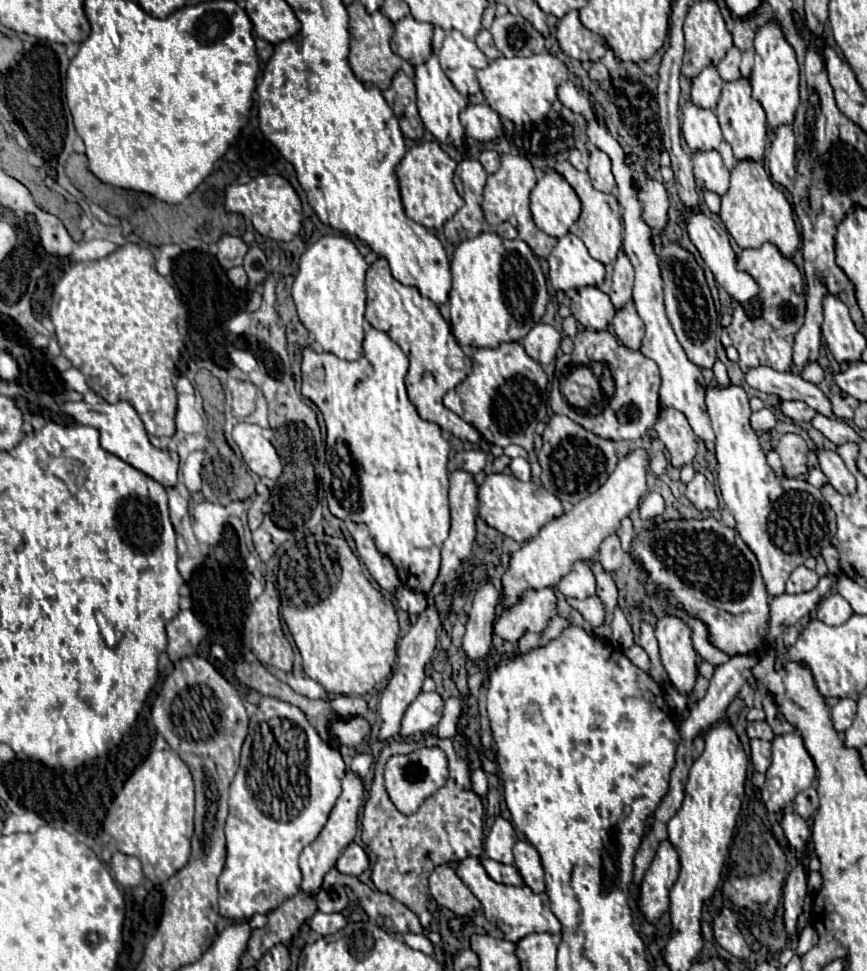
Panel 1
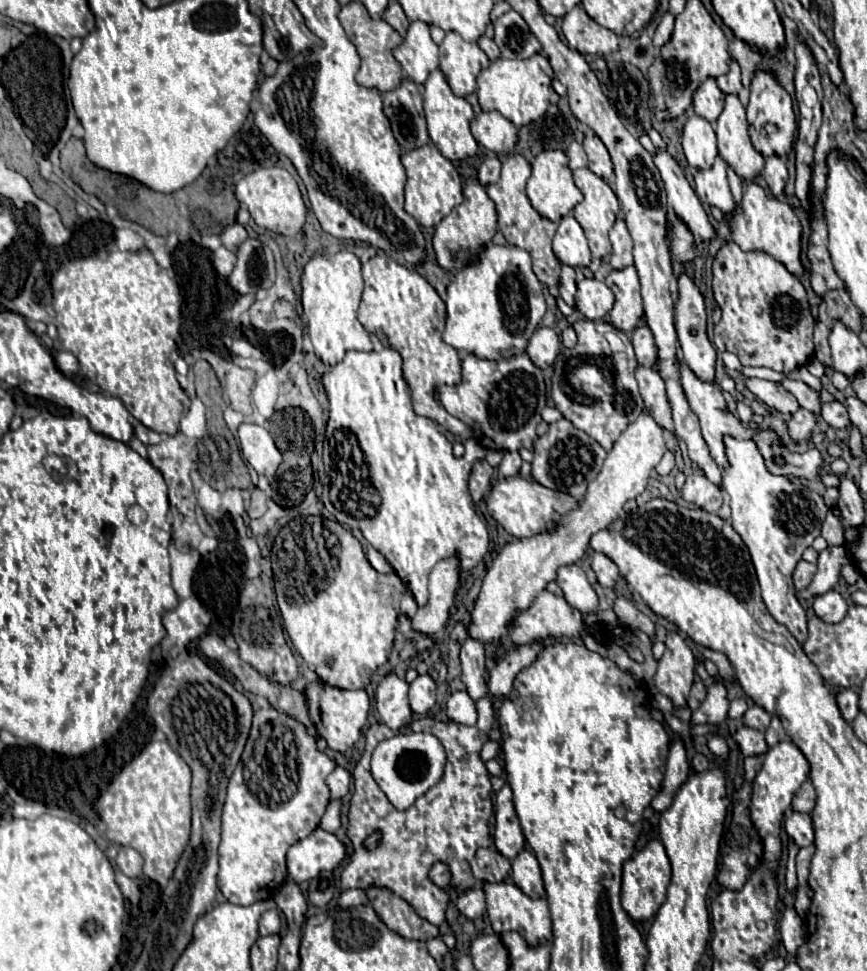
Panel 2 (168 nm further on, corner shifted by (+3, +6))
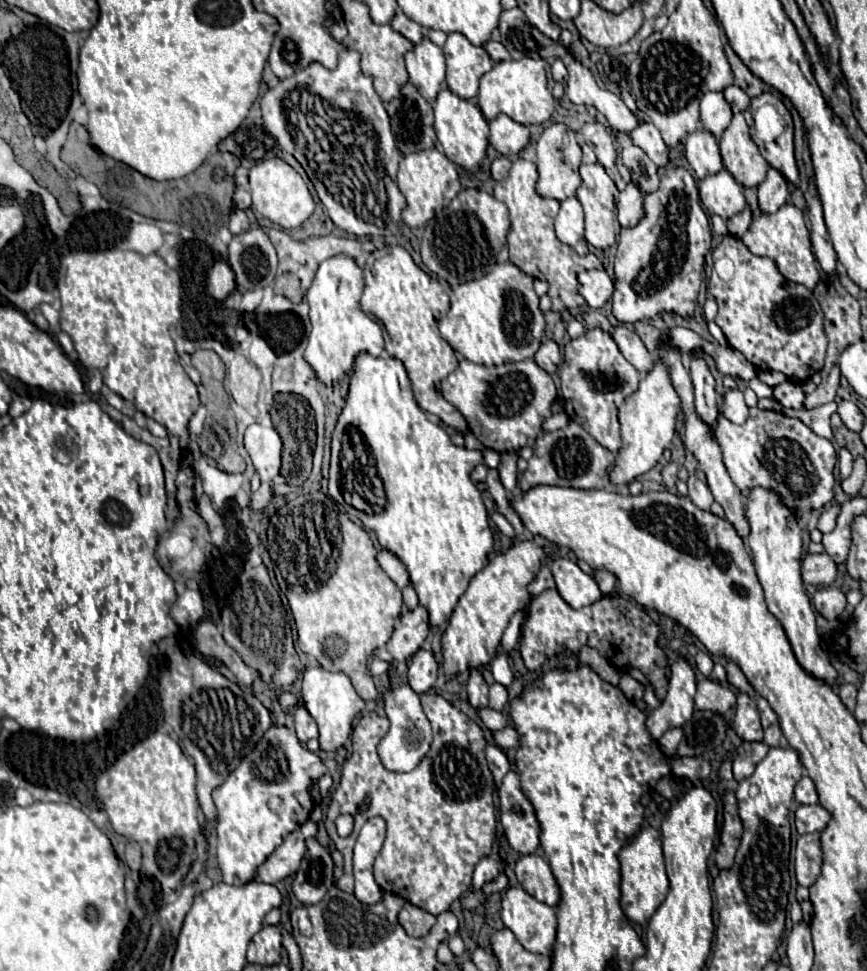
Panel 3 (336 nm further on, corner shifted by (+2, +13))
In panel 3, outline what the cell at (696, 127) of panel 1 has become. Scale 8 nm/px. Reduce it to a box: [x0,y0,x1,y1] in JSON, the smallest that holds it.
[684,128,722,178]

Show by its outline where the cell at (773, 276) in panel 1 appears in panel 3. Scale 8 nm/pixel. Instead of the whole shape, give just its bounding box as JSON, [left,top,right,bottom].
[708,234,826,384]

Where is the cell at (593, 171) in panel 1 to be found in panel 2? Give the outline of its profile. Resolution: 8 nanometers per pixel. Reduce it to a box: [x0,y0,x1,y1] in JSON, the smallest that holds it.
[583,135,613,181]

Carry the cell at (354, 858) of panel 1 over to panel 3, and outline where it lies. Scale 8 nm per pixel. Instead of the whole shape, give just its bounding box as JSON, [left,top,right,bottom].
[256,820,318,884]

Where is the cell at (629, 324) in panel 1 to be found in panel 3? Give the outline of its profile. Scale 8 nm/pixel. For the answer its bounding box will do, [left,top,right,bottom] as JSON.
[612,166,712,322]

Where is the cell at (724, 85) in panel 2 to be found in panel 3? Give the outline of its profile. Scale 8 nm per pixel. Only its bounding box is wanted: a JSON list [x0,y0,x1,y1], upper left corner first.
[724,84,750,112]

